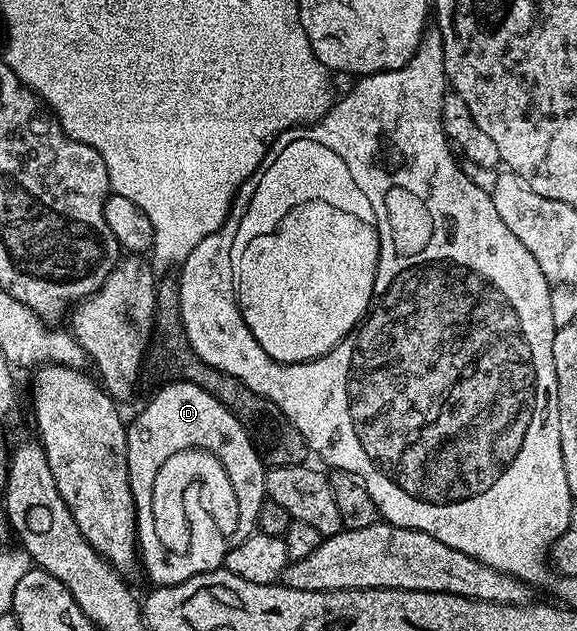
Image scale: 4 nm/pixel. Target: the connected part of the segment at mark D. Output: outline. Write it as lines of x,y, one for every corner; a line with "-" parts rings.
180,378
172,381
174,384
165,384
149,401
145,404
145,409
138,414
132,421
127,424
125,437
127,438
127,470
129,471
129,481
131,482
131,494
133,495
133,505
137,511
137,542
139,545
139,564
143,569
145,567
145,576
150,580
150,585
166,588
167,586
175,586
179,582
187,582
187,578
195,578
195,574
191,574
191,570
195,568
185,568
189,572
179,572
179,566
173,564
173,560
167,560
165,554
169,558
179,556
175,552
171,552
169,548
163,546
163,542
157,538
155,528
153,528
153,514
151,514
151,492
155,492
157,488
157,478
162,472
170,471
171,464
169,459
178,452
182,457
191,454
191,450
203,450
211,452
213,456
217,456
221,460
219,468
223,470
231,494
233,494
233,502
235,502
235,520
239,520
239,530
237,530
237,541
243,542
248,536
253,535
257,527
257,515
259,514
259,506
267,499
265,495
265,473
266,465
261,462
261,455
255,450
253,439
247,434
247,430
243,430
243,426
235,418
235,414
231,414
231,410
227,410
227,406
223,406
223,402
219,402
215,398
211,398
211,394
207,394
207,390
203,390
199,386
195,386
191,382

